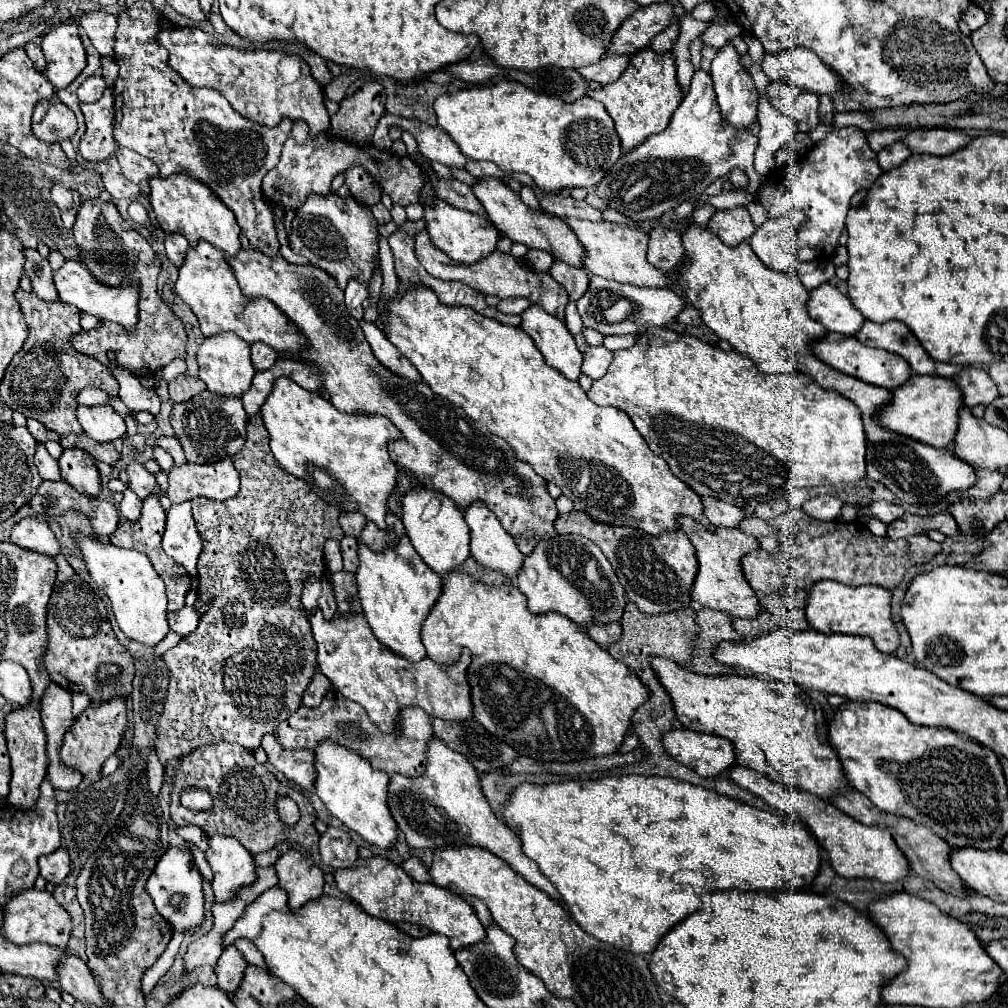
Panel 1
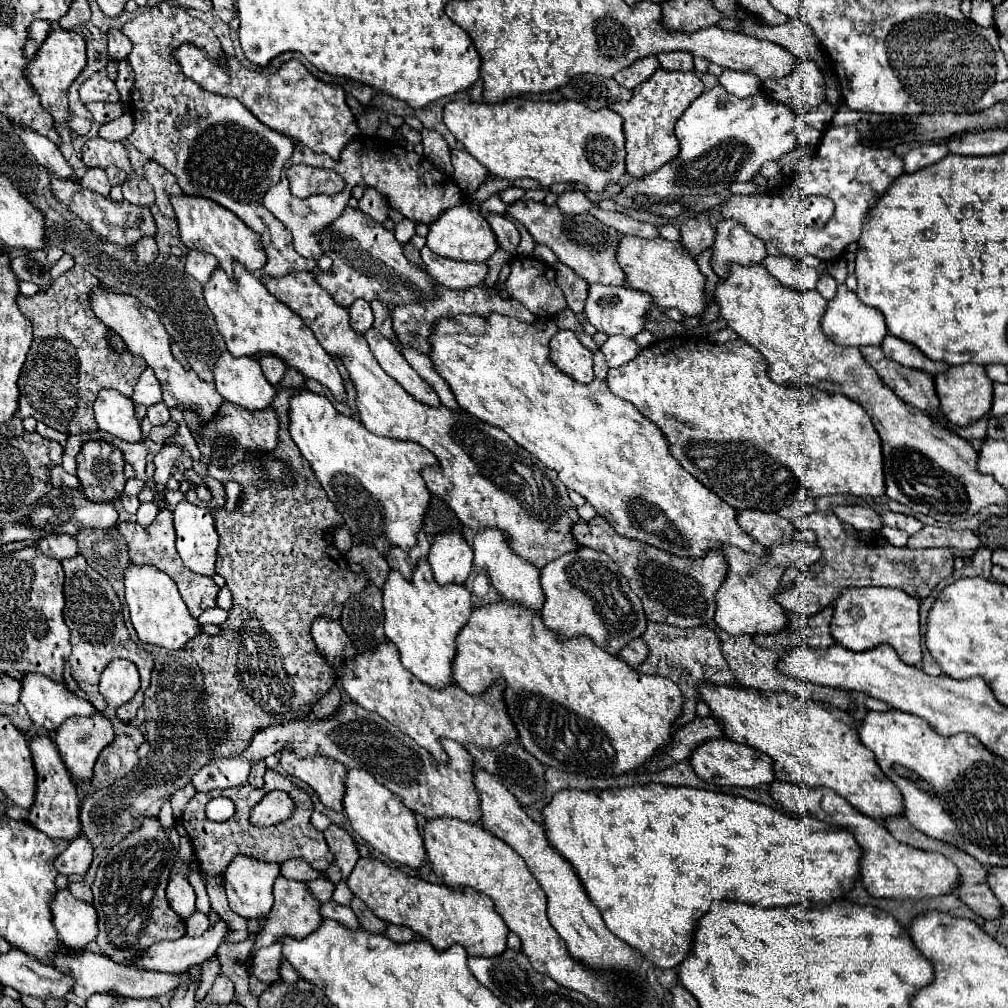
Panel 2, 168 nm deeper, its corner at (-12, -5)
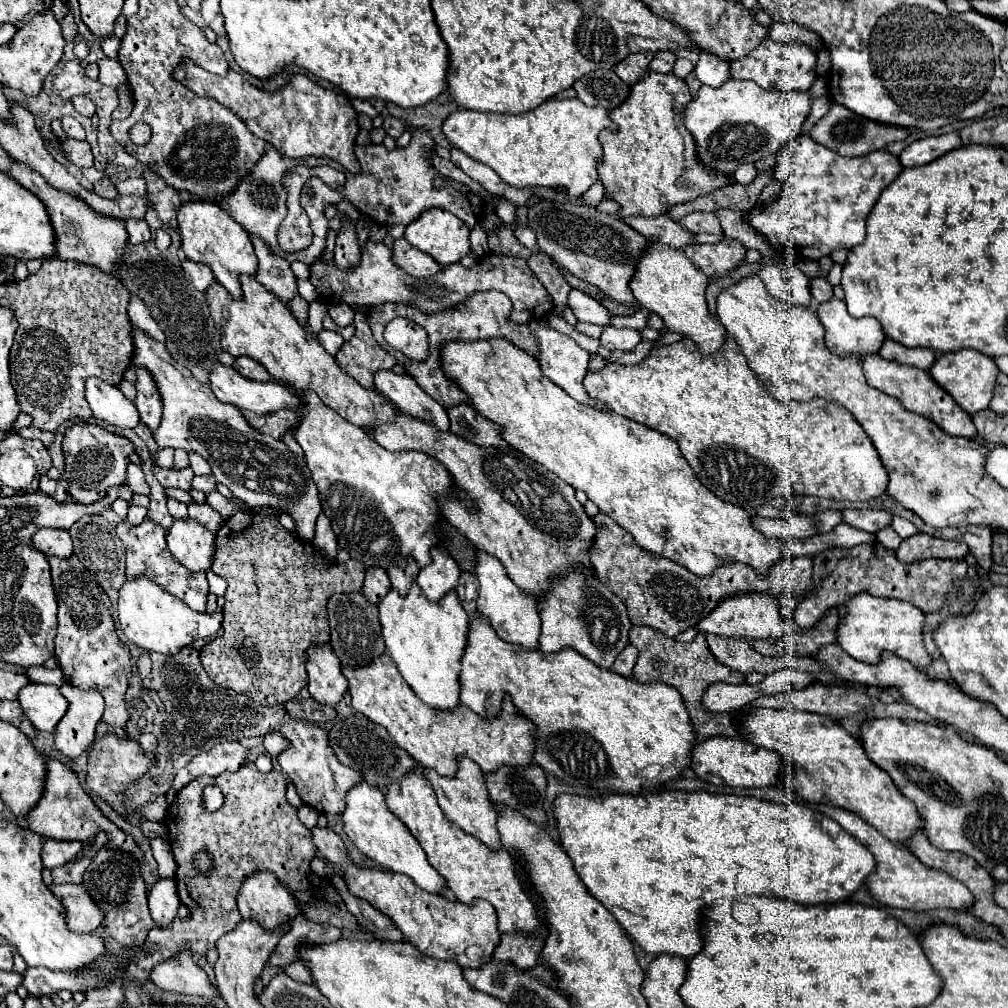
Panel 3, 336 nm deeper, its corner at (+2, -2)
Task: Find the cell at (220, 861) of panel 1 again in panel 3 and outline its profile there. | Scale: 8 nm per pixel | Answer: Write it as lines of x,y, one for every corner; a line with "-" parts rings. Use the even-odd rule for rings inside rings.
255,872
247,876
241,884
237,906
243,918
253,918
267,930
301,914
299,904
273,872

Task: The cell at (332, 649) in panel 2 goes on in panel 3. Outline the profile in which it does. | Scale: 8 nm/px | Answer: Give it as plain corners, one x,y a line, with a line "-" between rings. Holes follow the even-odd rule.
313,644
307,650
307,674
309,674
309,692
315,700
335,706
345,690
347,678
341,672
341,662
335,656
329,644

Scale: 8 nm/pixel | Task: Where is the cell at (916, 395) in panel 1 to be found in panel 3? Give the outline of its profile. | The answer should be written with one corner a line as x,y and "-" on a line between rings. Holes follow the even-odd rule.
959,350
951,354
941,354
935,360
935,364
929,368
929,374
967,414
977,414
989,406
995,386
997,366
993,364
993,358
981,356
981,352
977,354
973,350

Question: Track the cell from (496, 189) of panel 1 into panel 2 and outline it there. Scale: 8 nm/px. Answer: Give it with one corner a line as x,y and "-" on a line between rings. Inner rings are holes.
517,201
507,207
507,213
513,215
517,221
521,221
537,243
551,247
557,259
567,267
571,267
587,283
621,285
621,287
627,285
623,269
615,259
619,247
619,233
611,231
611,227
603,227
603,223
599,223
593,215
589,213
567,215
559,211
557,205
549,207
545,203
535,203
535,201
525,201
525,203

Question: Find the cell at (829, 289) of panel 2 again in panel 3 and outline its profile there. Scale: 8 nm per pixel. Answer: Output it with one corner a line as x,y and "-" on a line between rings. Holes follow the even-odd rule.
813,278
809,290
811,290
813,300
819,302
819,304
825,302
825,300
829,300
833,296
833,286
827,282
827,278

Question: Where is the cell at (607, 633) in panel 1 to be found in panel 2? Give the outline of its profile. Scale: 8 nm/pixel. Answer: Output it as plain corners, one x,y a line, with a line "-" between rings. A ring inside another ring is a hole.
639,637
635,641
631,641
623,651
621,651
621,659
631,667
631,669
637,669
649,655
649,649
645,645
645,641

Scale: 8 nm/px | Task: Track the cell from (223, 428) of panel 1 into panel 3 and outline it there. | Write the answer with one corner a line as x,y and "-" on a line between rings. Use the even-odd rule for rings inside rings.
277,410
277,412
271,412
271,414
265,414
265,416
257,416
257,414
251,414
249,416
249,426
253,426
255,430
259,430
261,434
269,434
273,438
281,438
281,432
285,432
285,428
293,428
297,424
297,414
295,410

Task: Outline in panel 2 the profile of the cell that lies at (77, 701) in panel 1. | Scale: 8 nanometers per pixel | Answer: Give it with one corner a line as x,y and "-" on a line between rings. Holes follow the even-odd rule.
27,673
21,691
21,703
27,707
35,725
55,731
63,721
73,715
91,715
95,707
85,699
67,691
63,683
57,683
39,673

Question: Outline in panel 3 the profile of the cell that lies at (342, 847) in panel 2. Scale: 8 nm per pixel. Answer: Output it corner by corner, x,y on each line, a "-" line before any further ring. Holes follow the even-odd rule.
301,806
299,808
299,820
309,828
313,830
317,826
317,818
319,818
319,812
315,808
309,808
309,806

